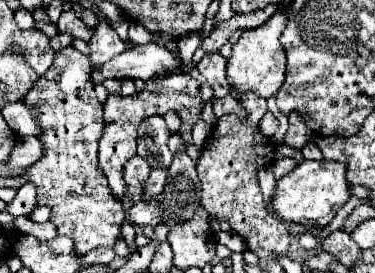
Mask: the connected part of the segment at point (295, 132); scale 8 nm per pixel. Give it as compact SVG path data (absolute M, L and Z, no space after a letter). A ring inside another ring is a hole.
M290 113L288 121L290 121L290 127L288 127L288 133L284 137L284 145L294 147L294 149L302 149L308 141L312 141L314 133L304 125L304 121L298 113Z

